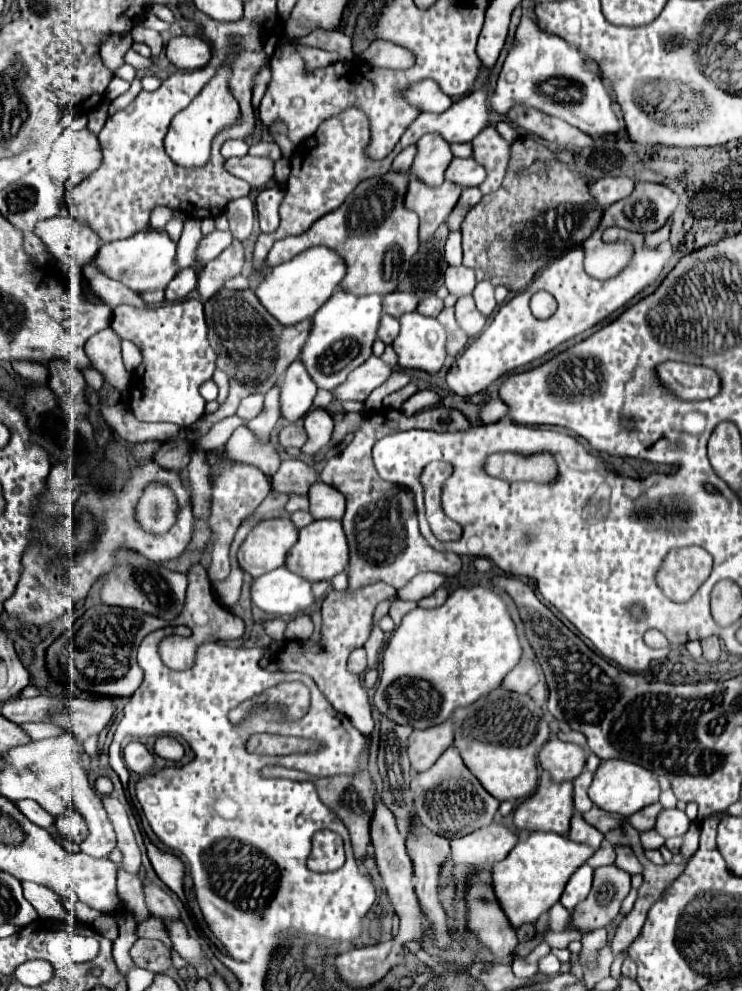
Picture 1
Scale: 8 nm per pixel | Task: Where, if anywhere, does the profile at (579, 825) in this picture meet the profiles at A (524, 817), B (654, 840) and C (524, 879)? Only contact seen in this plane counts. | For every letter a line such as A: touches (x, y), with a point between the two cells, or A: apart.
A: touches (569, 824)
B: apart
C: touches (581, 843)

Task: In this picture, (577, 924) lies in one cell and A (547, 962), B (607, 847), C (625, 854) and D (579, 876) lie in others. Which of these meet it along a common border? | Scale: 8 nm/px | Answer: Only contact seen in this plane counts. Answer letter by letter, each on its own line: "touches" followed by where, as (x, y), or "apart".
A: apart
B: touches (603, 865)
C: touches (622, 869)
D: touches (589, 891)

